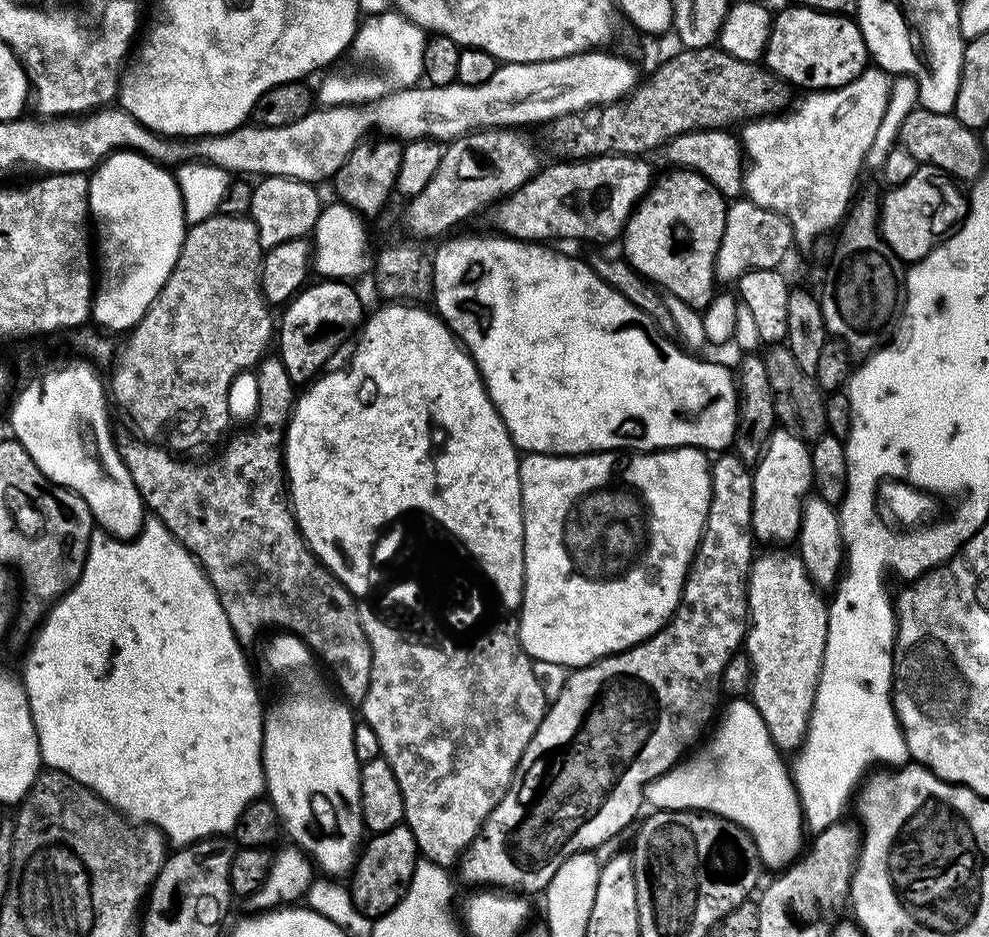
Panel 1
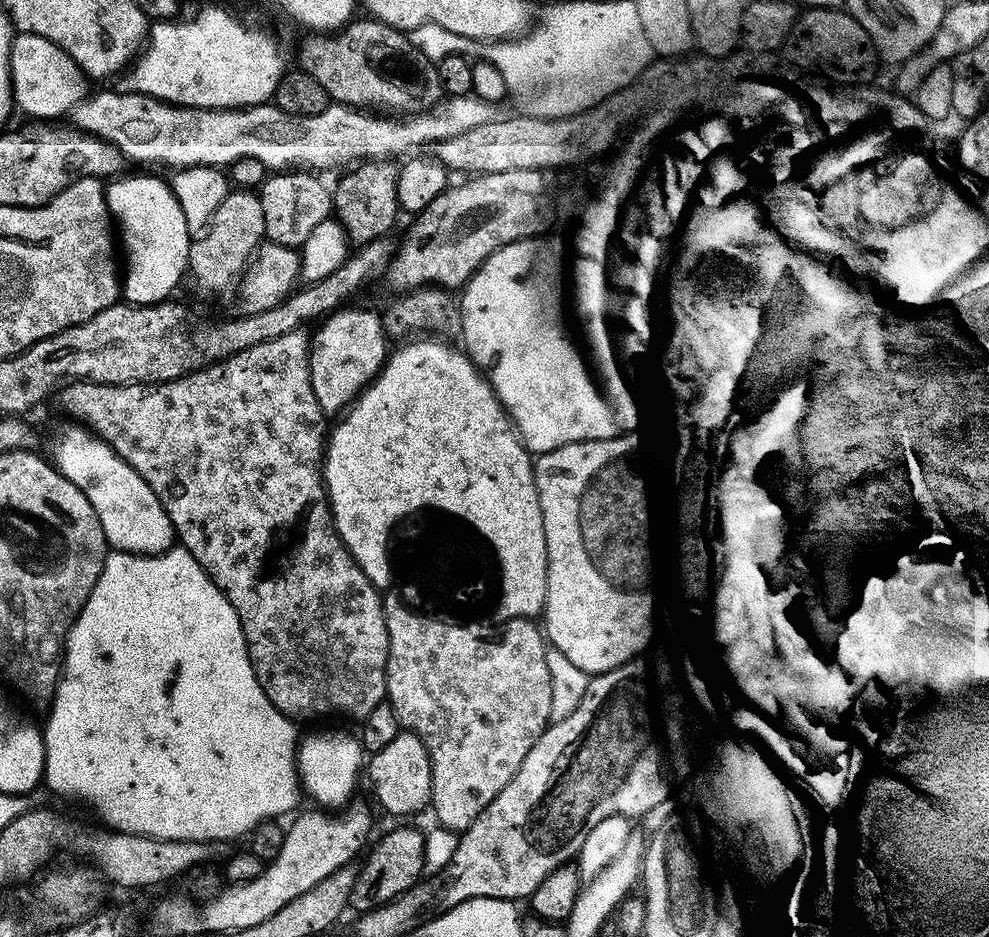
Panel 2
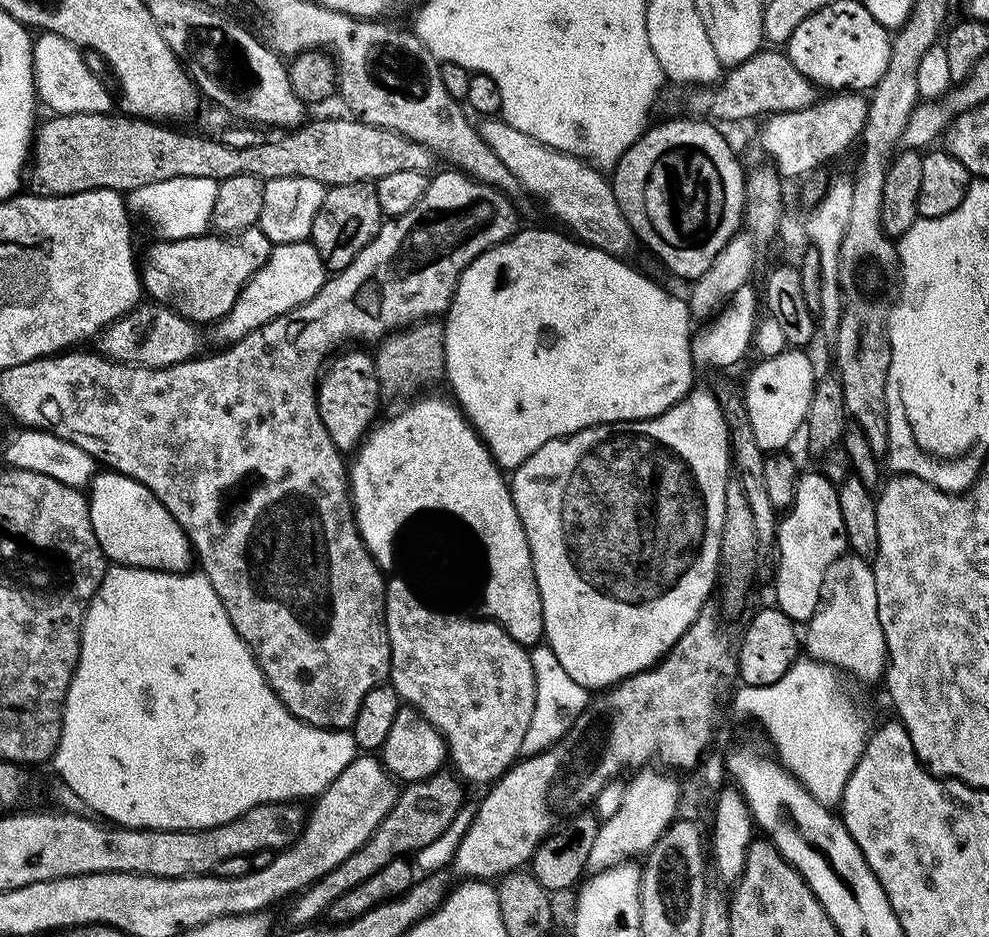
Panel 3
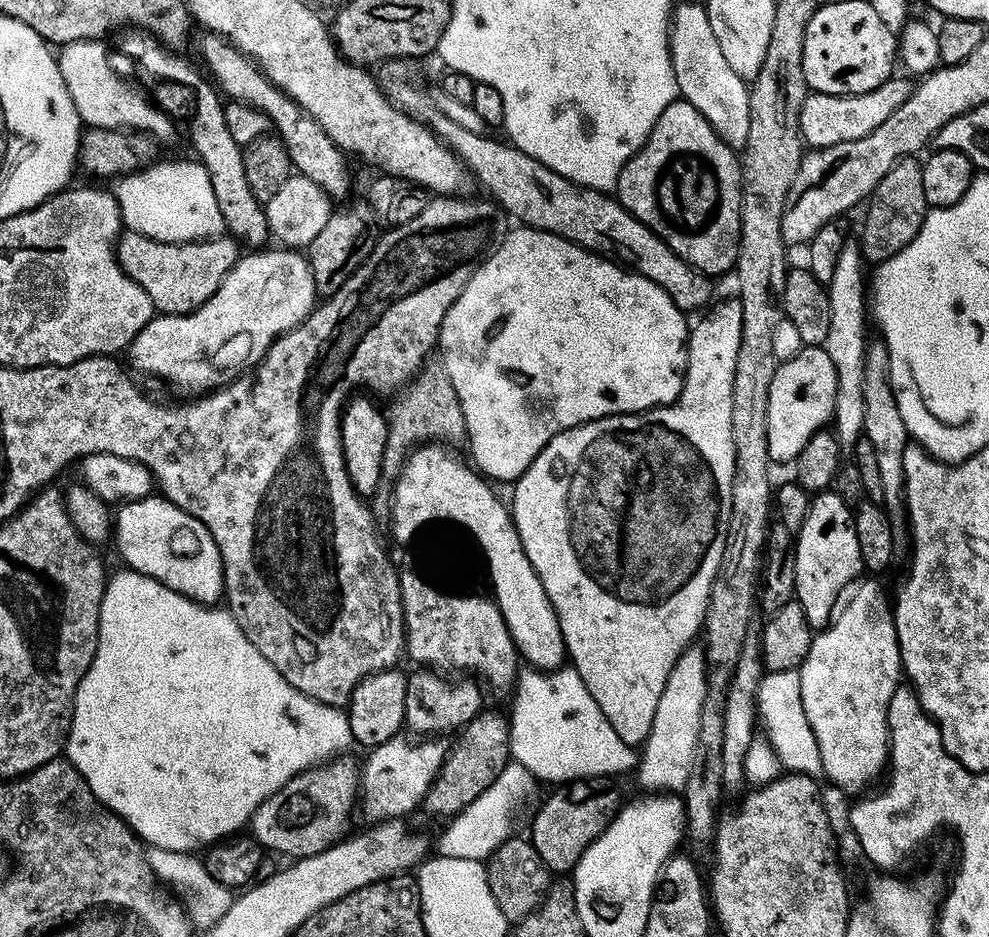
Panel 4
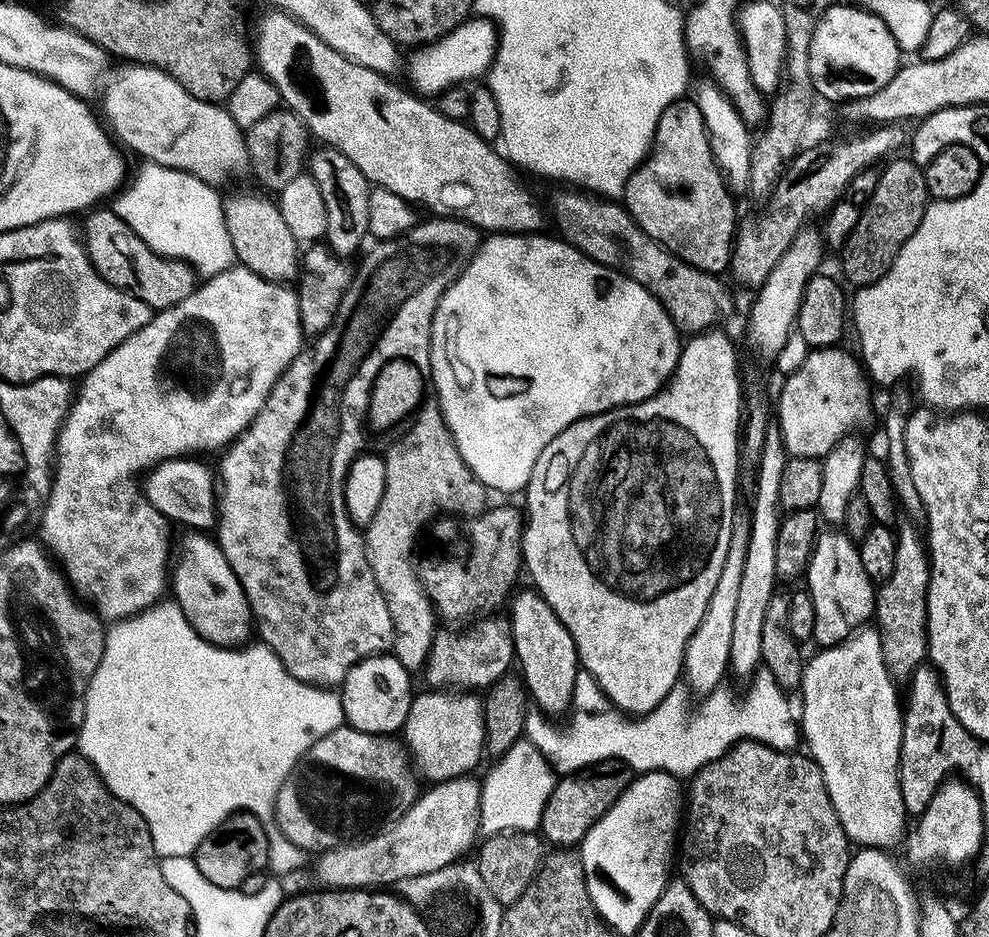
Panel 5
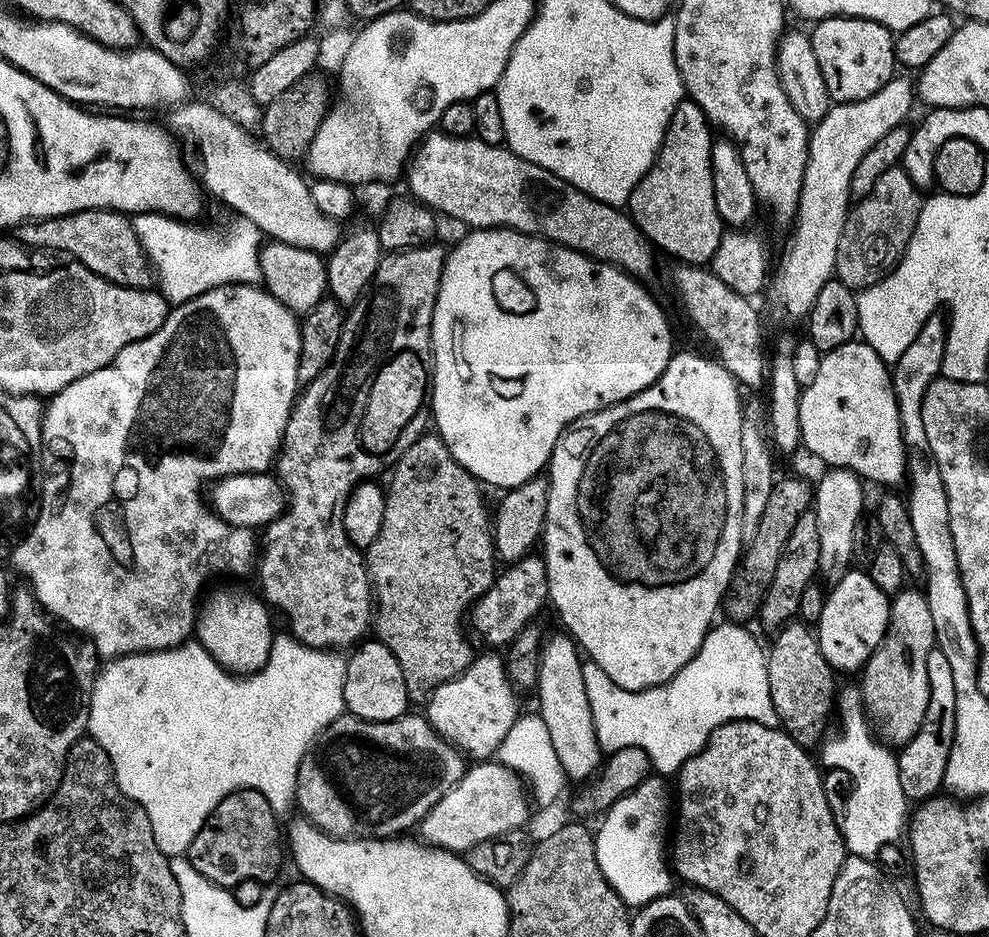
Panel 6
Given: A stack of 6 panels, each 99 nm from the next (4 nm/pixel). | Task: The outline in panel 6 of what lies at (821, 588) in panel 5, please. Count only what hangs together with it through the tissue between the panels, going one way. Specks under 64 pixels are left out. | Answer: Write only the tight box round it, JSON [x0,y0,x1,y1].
[814,571,890,673]

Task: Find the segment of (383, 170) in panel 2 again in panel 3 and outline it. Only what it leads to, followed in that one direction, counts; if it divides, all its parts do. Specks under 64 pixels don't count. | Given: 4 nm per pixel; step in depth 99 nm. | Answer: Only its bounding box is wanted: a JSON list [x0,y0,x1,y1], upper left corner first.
[310,180,382,274]

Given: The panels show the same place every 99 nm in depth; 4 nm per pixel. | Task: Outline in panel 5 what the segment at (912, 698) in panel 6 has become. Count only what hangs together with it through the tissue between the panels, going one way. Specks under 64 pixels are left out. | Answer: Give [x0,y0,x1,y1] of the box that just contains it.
[874,535,931,678]

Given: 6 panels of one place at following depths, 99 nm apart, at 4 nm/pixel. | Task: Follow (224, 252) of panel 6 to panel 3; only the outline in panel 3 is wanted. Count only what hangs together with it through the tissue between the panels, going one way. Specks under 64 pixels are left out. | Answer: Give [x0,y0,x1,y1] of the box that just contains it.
[130,178,217,240]

